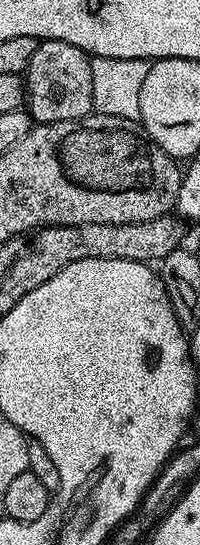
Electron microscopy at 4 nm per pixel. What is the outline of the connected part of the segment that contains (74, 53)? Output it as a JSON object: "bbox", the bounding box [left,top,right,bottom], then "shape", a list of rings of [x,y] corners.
{"bbox":[23,38,94,123],"shape":[[[50,38],[38,41],[35,56],[31,56],[31,64],[27,64],[23,77],[27,87],[25,106],[34,123],[74,122],[94,113],[91,96],[91,58],[75,44],[67,44],[63,40]]]}

